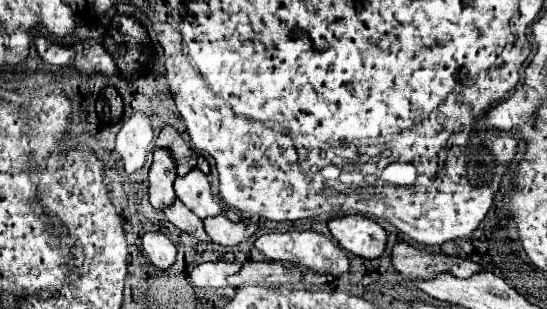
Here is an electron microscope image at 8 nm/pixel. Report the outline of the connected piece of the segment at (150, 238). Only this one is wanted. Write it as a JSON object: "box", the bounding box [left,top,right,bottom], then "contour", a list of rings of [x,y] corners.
{"box":[142,233,176,269],"contour":[[[146,233],[142,237],[144,253],[148,255],[150,263],[158,269],[168,269],[176,261],[176,245],[162,233]]]}

